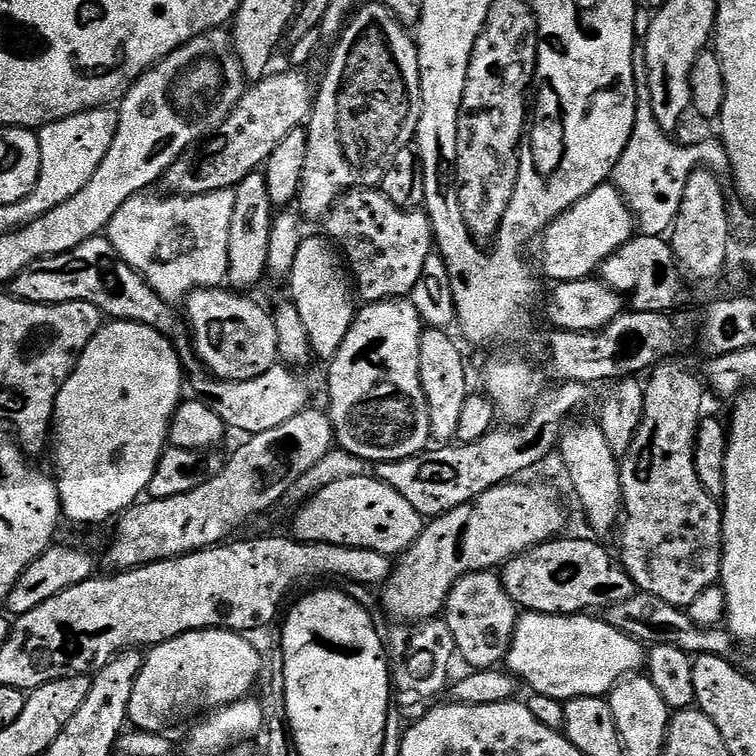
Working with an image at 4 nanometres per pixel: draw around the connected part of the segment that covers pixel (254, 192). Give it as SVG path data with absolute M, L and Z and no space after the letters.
M263 171L250 173L234 189L234 214L230 214L230 250L228 251L227 283L236 290L248 290L269 275L270 230L274 209L270 202L270 190L266 190Z

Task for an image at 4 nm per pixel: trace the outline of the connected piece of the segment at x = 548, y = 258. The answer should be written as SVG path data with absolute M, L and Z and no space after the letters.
M612 182L599 184L574 206L570 206L557 220L548 223L542 233L540 264L552 282L565 284L587 280L622 247L632 239L638 225L623 193Z

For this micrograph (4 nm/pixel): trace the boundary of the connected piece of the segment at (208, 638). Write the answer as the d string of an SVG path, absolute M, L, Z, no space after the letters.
M203 628L155 645L149 651L152 653L144 656L144 665L134 682L134 694L130 694L128 707L128 724L141 728L144 734L164 734L167 728L183 720L191 721L201 714L245 699L260 676L260 652L248 640L251 639L247 635L225 628Z

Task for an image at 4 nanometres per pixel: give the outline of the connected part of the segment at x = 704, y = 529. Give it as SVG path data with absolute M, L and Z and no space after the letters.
M665 362L651 369L644 389L642 422L620 465L624 502L622 523L618 528L618 559L641 593L657 596L682 609L687 609L694 598L702 594L702 590L713 587L719 581L720 550L724 538L721 505L717 497L709 494L702 486L698 470L694 466L696 431L705 411L704 392L706 393L705 381L697 373L696 376L692 372L683 372L676 362Z

